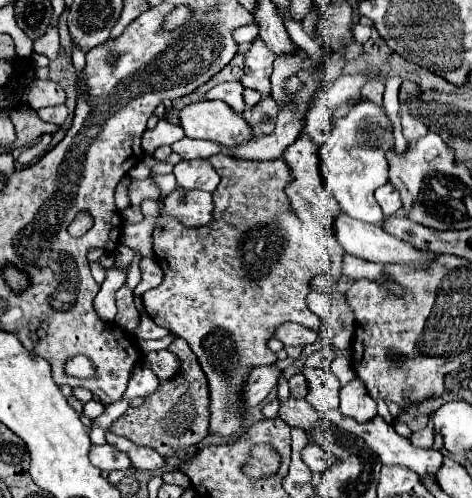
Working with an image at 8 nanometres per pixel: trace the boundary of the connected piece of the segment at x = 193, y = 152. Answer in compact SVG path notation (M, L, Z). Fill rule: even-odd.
M183 138L175 144L171 144L171 150L181 154L185 160L191 160L191 158L209 158L213 154L221 154L223 152L223 146L215 144L215 142L203 142L203 140L189 140L189 138Z

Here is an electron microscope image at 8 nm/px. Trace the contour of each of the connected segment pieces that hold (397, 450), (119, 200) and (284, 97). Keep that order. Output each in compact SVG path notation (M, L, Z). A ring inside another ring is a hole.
M333 414L331 416L331 422L335 426L339 426L341 430L347 430L347 432L351 432L355 436L361 436L367 442L367 446L373 452L377 452L377 456L379 456L379 460L383 464L401 464L401 466L407 466L409 470L417 472L419 476L423 476L423 474L435 474L439 470L439 466L441 466L441 460L443 460L443 454L441 452L437 452L433 448L415 448L409 440L401 438L393 430L393 426L387 424L381 416L375 416L371 422L355 422L353 418L347 418L343 414Z
M127 176L117 184L117 190L115 190L115 204L117 204L119 210L123 210L123 208L129 206L129 196L127 196L129 184L131 184L131 180L129 180Z
M295 46L295 50L291 54L279 54L275 56L275 64L273 64L273 74L271 74L271 98L275 98L275 102L279 102L279 108L287 106L287 102L291 102L291 94L287 94L285 90L285 82L289 76L295 76L301 68L303 68L303 56L301 56L301 48Z

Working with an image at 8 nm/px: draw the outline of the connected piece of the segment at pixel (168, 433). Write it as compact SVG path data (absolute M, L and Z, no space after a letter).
M175 338L173 344L167 348L179 358L179 374L175 378L163 382L159 380L159 388L155 394L145 396L141 406L129 408L123 416L119 416L109 432L119 434L129 438L135 444L143 444L149 448L159 450L161 456L177 456L177 454L187 454L193 446L197 446L209 432L209 390L207 390L207 378L187 346L185 340Z

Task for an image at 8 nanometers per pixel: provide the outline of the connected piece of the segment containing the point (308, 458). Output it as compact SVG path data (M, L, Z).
M307 444L307 448L303 450L303 462L311 468L311 472L325 472L329 466L333 466L339 460L331 458L321 446Z

